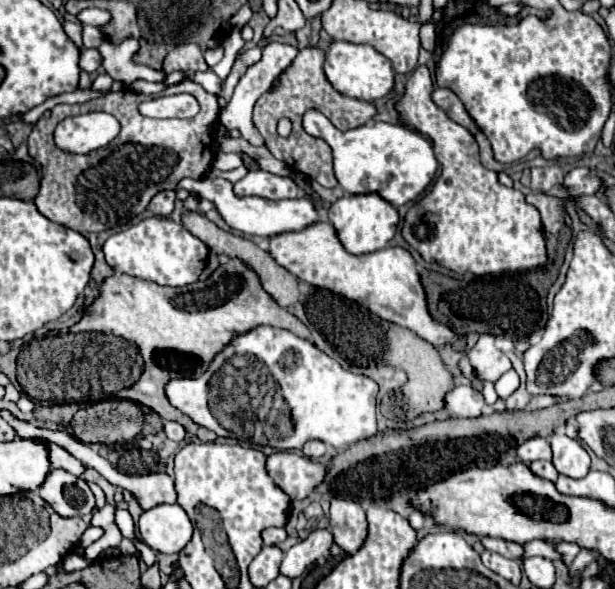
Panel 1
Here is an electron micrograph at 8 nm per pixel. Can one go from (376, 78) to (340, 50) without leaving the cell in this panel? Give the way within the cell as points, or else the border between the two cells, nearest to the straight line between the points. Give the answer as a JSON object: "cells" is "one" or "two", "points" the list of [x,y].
{"cells":"one","points":[[358,64]]}

